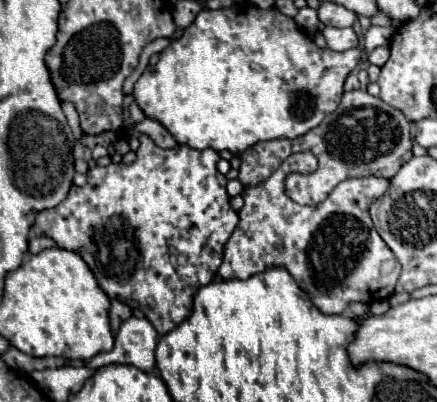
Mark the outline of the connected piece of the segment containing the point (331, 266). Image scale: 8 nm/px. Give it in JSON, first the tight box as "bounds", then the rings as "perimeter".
{"bounds":[219,152,401,314],"perimeter":[[[297,152],[267,180],[243,190],[245,206],[239,210],[239,226],[223,248],[223,264],[219,268],[221,278],[247,280],[269,266],[283,266],[325,314],[343,314],[351,302],[371,304],[389,298],[401,274],[401,264],[373,228],[369,206],[387,192],[391,182],[379,176],[347,178],[317,206],[301,206],[287,198],[283,188],[285,176],[291,172],[309,174],[313,170],[315,156],[311,152]]]}

